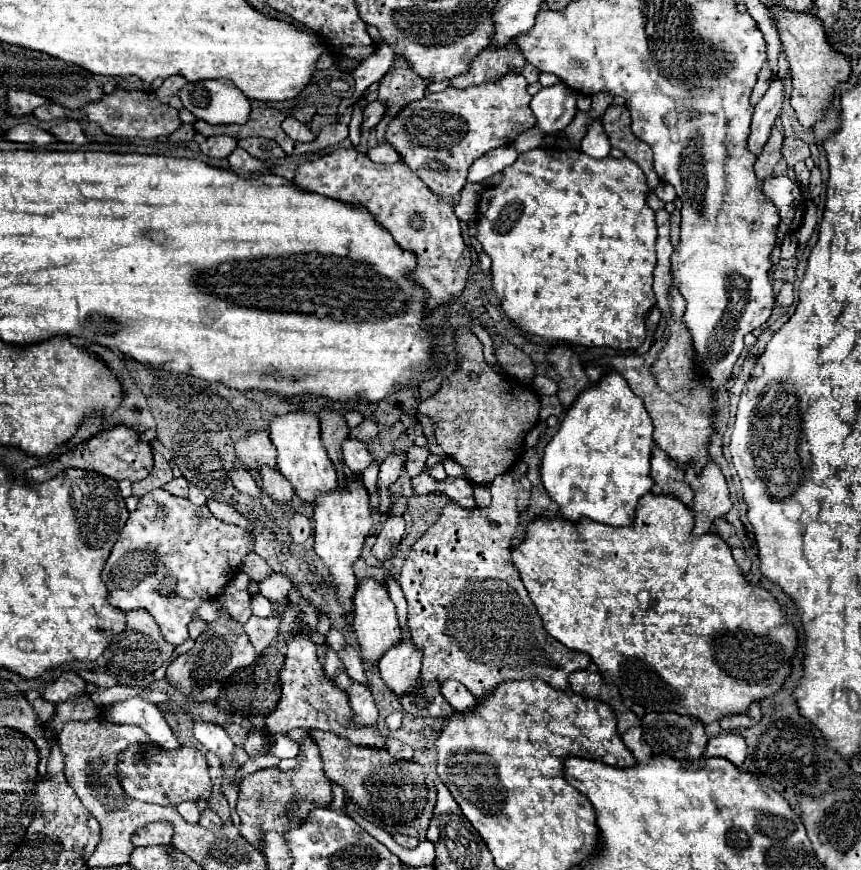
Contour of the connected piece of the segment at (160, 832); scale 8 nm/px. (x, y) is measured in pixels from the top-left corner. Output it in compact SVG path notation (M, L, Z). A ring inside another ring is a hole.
M153 823L143 829L139 829L133 835L135 847L139 845L171 845L173 837L173 827L169 823Z

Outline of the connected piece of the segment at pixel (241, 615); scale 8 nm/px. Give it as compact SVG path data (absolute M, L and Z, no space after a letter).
M227 585L223 589L223 593L219 593L217 597L231 613L231 617L239 623L247 623L249 617L253 615L251 613L251 607L249 607L249 601L251 601L251 595L247 591L237 591L233 585Z

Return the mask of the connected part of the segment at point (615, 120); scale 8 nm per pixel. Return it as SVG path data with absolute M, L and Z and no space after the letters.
M611 105L603 117L601 117L603 129L607 129L611 147L621 149L631 161L635 161L645 175L657 175L653 171L653 157L641 157L647 151L647 145L643 141L639 141L633 131L631 131L631 117L627 107L619 107L619 105Z

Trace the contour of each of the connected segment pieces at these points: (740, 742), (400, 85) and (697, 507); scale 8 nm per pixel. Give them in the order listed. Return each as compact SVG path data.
M721 733L721 735L709 739L703 755L705 757L723 757L739 767L747 757L747 745L745 745L745 739L741 735Z
M399 63L391 73L383 77L377 95L379 95L377 99L381 99L381 103L385 105L385 117L381 123L377 123L375 131L377 131L379 143L385 143L383 135L385 135L387 123L391 121L393 115L397 115L401 107L425 95L425 81L419 75L415 75L407 67L407 63Z
M709 461L701 473L685 473L685 479L695 491L693 535L707 533L713 529L713 521L717 517L725 517L729 509L733 507L731 497L729 497L727 479L715 461Z

